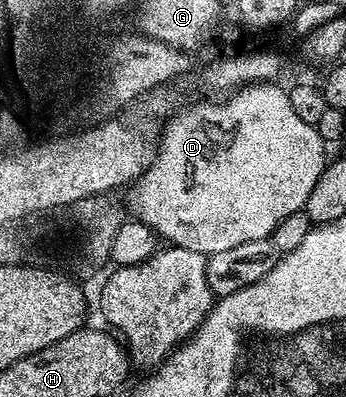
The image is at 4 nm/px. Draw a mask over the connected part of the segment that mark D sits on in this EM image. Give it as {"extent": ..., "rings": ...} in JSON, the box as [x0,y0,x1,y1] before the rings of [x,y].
{"extent":[126,82,326,254],"rings":[[[276,82],[249,84],[231,93],[225,99],[228,100],[225,104],[192,104],[189,108],[182,109],[169,122],[165,136],[158,140],[158,155],[153,159],[152,165],[145,168],[143,176],[131,185],[132,193],[127,193],[126,200],[130,205],[131,215],[140,220],[147,228],[152,229],[161,241],[166,240],[164,242],[169,245],[211,254],[222,250],[234,250],[234,246],[242,246],[244,242],[269,239],[278,226],[278,222],[282,222],[282,218],[290,218],[295,212],[301,211],[321,174],[324,173],[326,142],[318,134],[315,124],[302,122],[302,118],[298,118],[298,114],[294,114],[294,106],[290,106],[287,91],[283,87],[280,89],[278,85],[279,83]]]}

